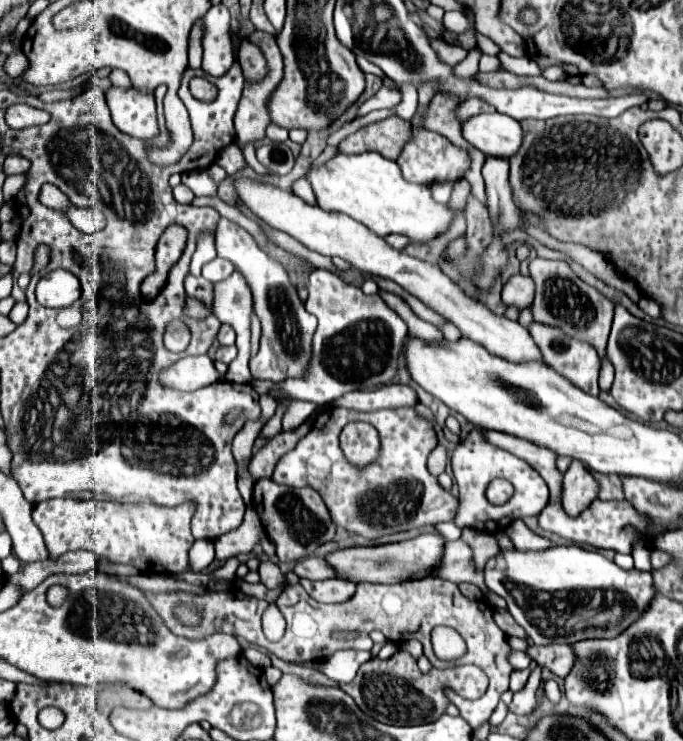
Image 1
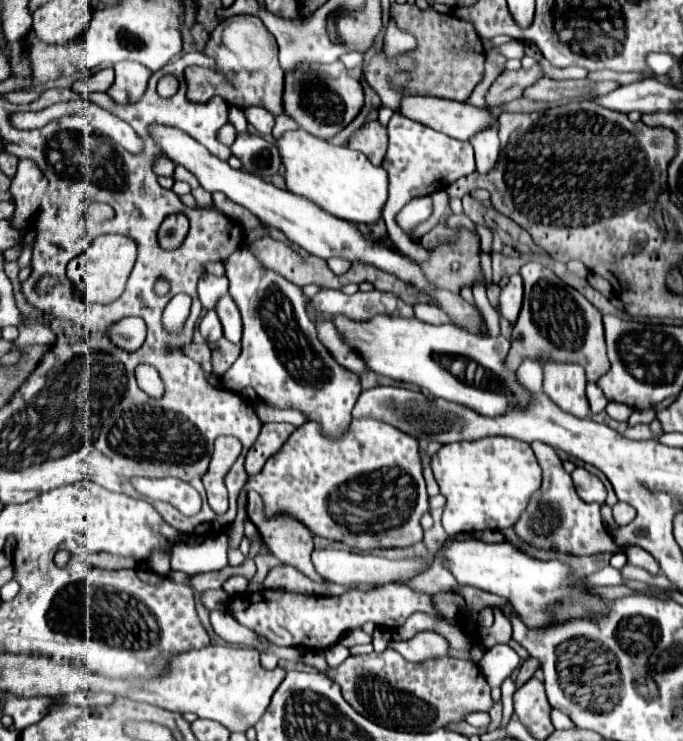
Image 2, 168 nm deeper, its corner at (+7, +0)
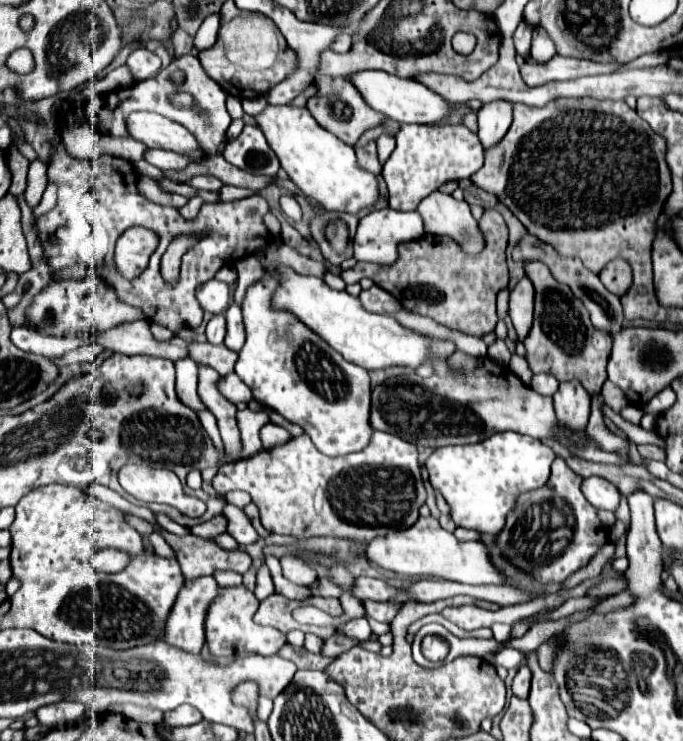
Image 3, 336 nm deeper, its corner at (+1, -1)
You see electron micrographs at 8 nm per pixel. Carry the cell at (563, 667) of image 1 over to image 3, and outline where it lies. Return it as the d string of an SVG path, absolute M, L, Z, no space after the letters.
M520 666L512 682L512 692L518 698L528 698L528 690L530 690L530 670L526 666Z

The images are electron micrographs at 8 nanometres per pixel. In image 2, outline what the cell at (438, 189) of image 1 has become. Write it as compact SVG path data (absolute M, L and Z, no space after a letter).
M426 195L426 197L416 197L416 201L410 201L396 215L396 221L404 231L410 231L414 225L428 219L430 215L432 215L432 199L430 199L430 195Z

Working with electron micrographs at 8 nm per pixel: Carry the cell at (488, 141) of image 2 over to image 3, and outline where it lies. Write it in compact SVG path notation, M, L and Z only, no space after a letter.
M488 102L478 112L478 136L484 148L504 138L512 124L512 102Z

